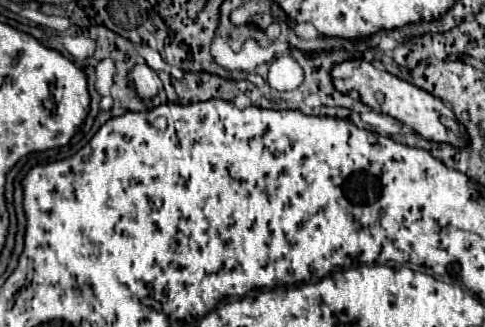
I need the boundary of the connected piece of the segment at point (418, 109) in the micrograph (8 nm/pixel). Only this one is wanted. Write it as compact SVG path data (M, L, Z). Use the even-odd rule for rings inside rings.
M364 59L342 61L342 63L332 67L330 75L332 75L334 87L340 93L346 95L350 91L358 91L364 105L368 105L374 111L380 111L380 113L386 113L386 115L398 119L400 123L404 123L406 127L410 127L412 131L416 131L424 139L438 141L438 143L450 143L450 145L456 145L456 147L468 145L468 135L466 135L464 127L460 123L456 123L456 117L454 117L452 109L446 107L438 97L418 89L416 85L406 83L406 81L390 75L384 69L380 71L380 69L376 69L372 63L368 63ZM456 131L458 131L458 135L456 135Z

